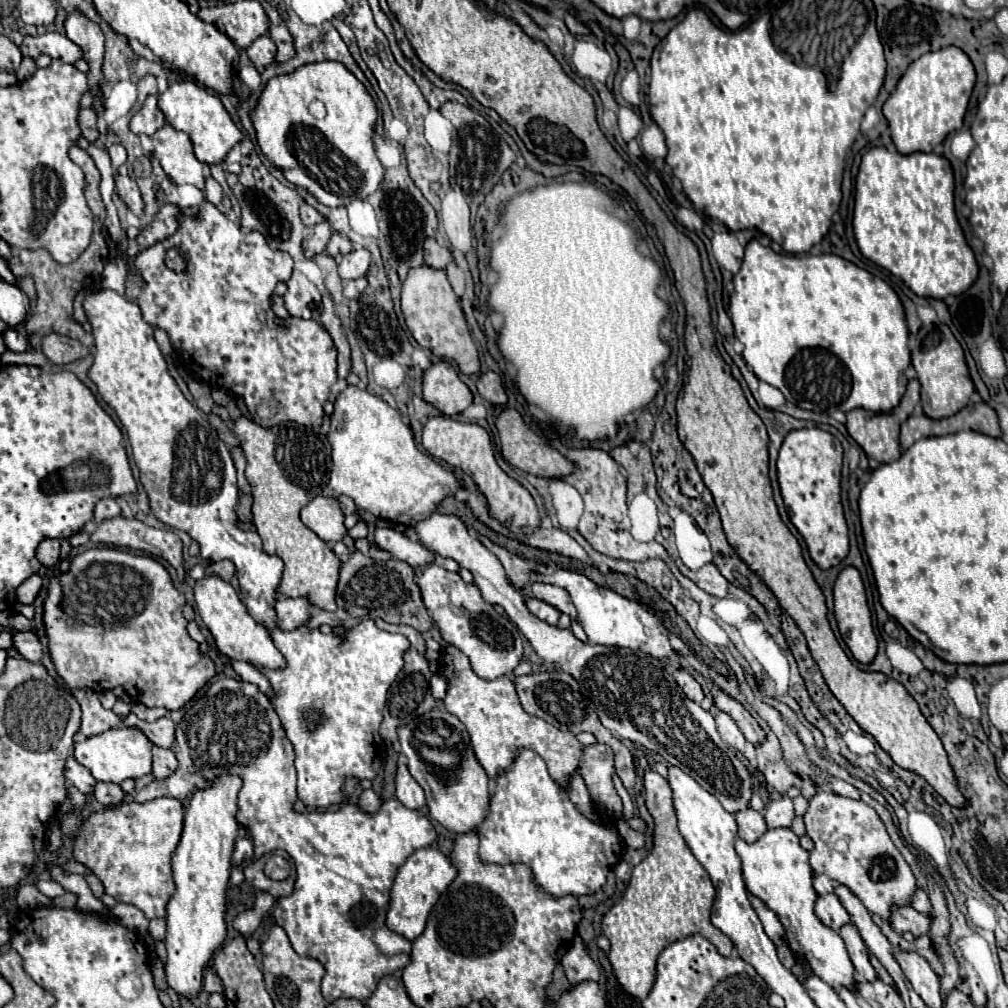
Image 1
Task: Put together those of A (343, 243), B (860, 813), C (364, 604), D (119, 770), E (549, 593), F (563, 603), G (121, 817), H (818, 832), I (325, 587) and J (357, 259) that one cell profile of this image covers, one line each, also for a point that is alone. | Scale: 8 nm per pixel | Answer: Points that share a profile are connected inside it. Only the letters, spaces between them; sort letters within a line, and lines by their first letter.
A
B H
C
D
E F
G
I
J

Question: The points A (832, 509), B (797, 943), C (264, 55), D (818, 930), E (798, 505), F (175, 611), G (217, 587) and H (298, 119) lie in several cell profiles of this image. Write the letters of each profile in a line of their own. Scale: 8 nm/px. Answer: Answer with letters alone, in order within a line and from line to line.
A E
B D
C
F
G
H

